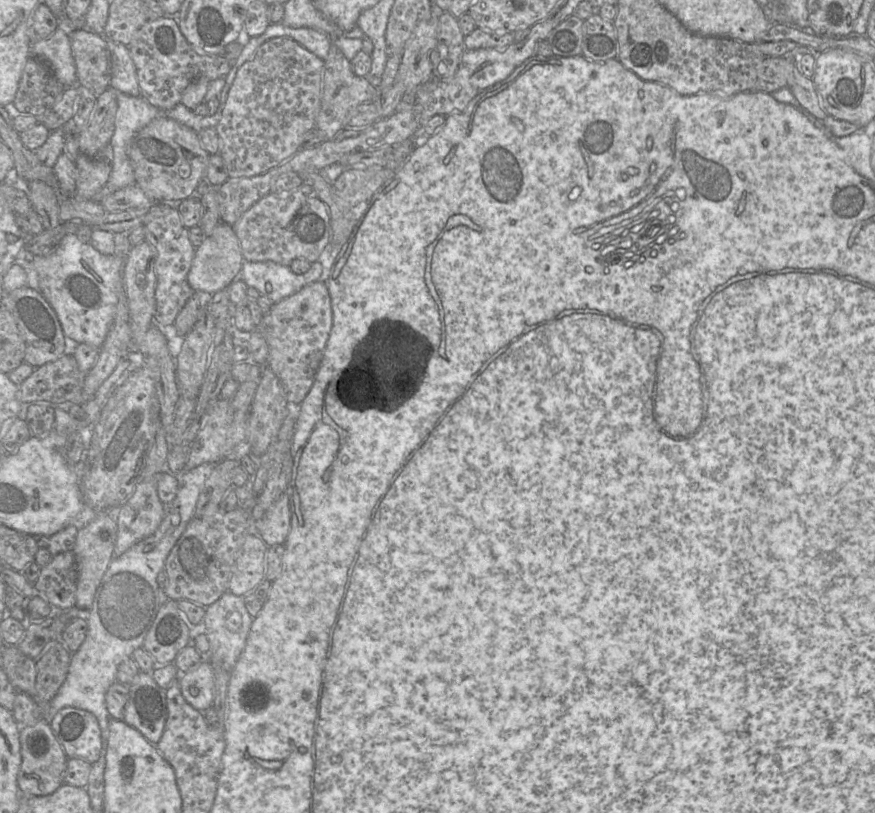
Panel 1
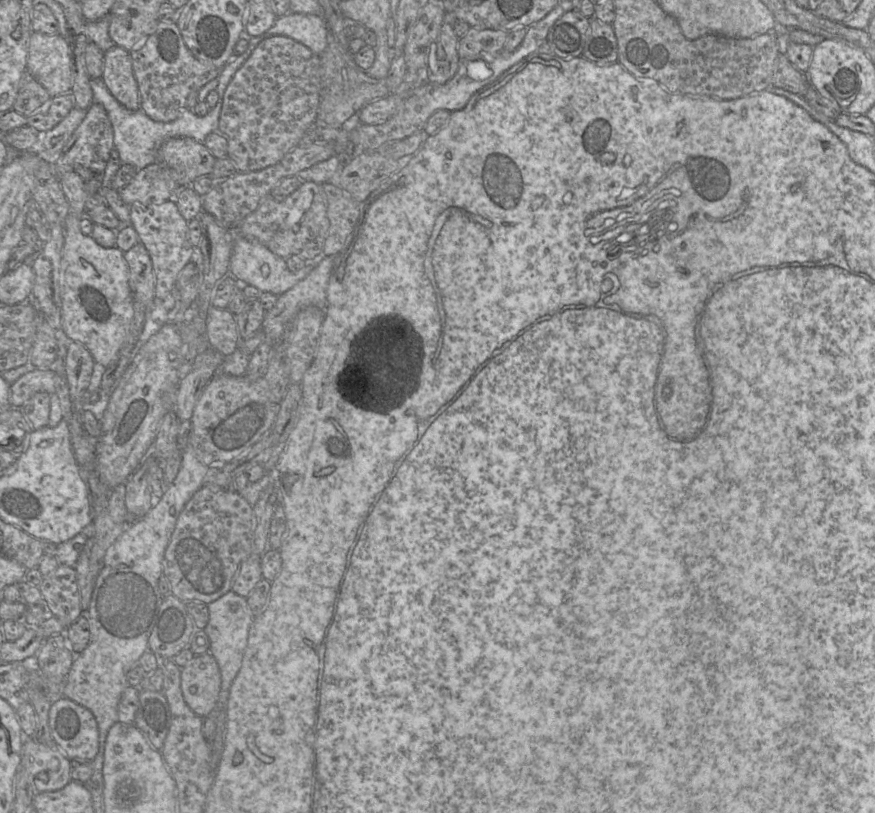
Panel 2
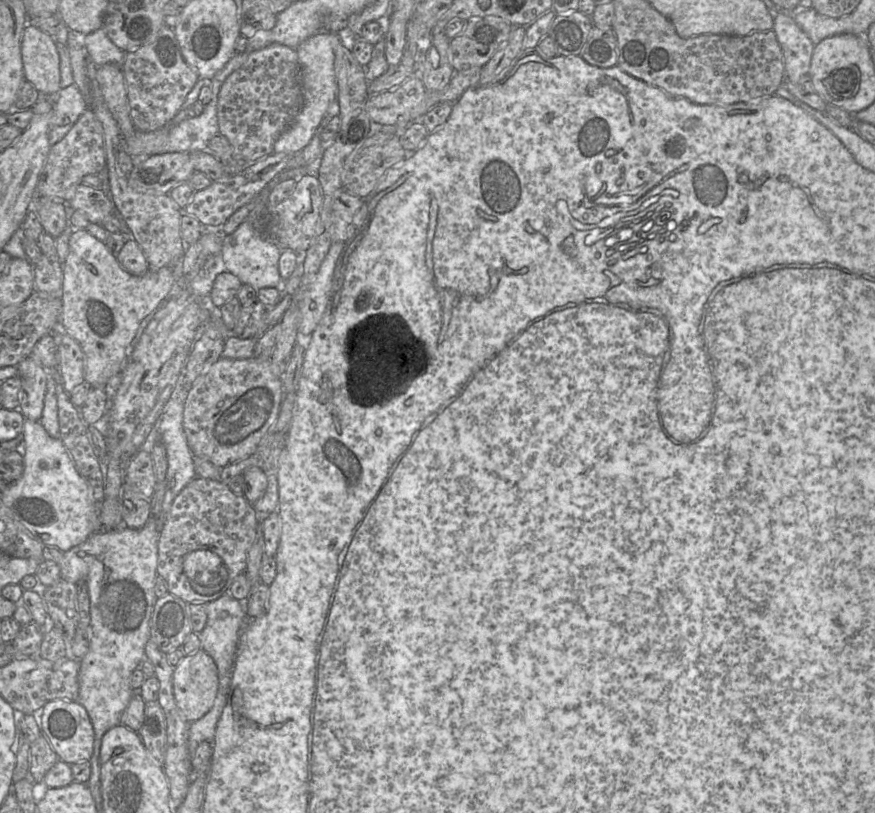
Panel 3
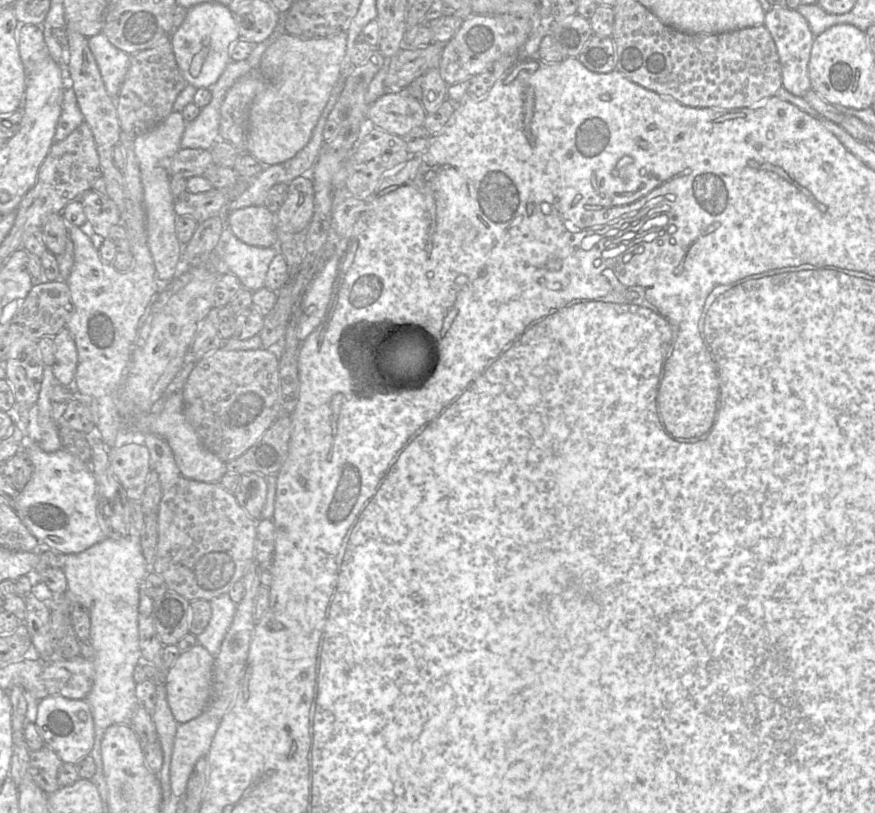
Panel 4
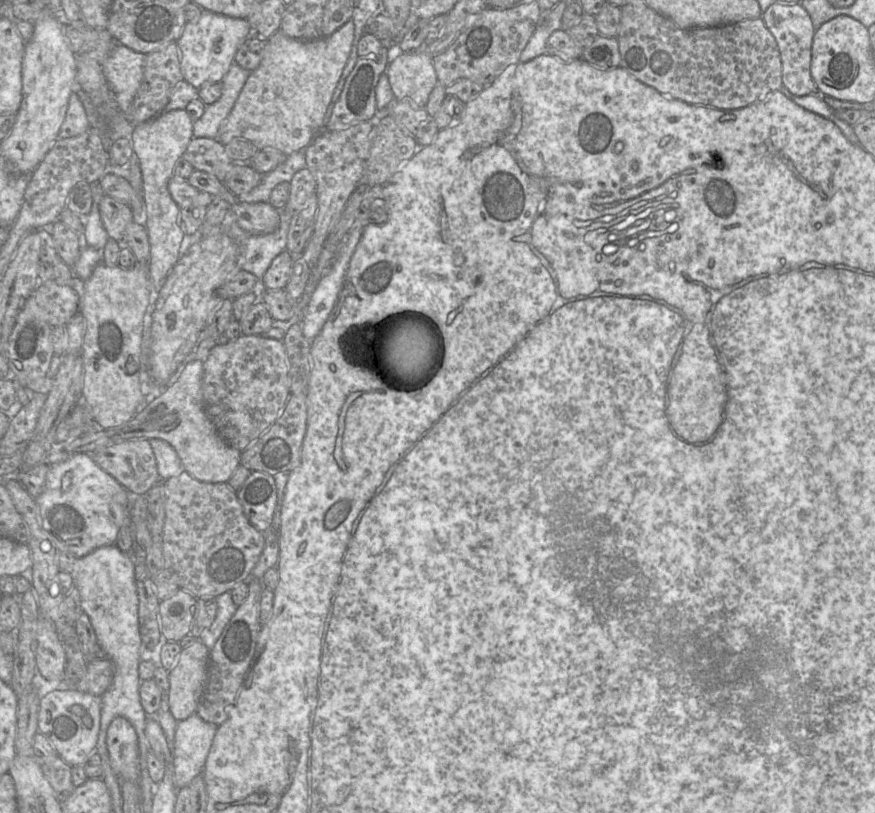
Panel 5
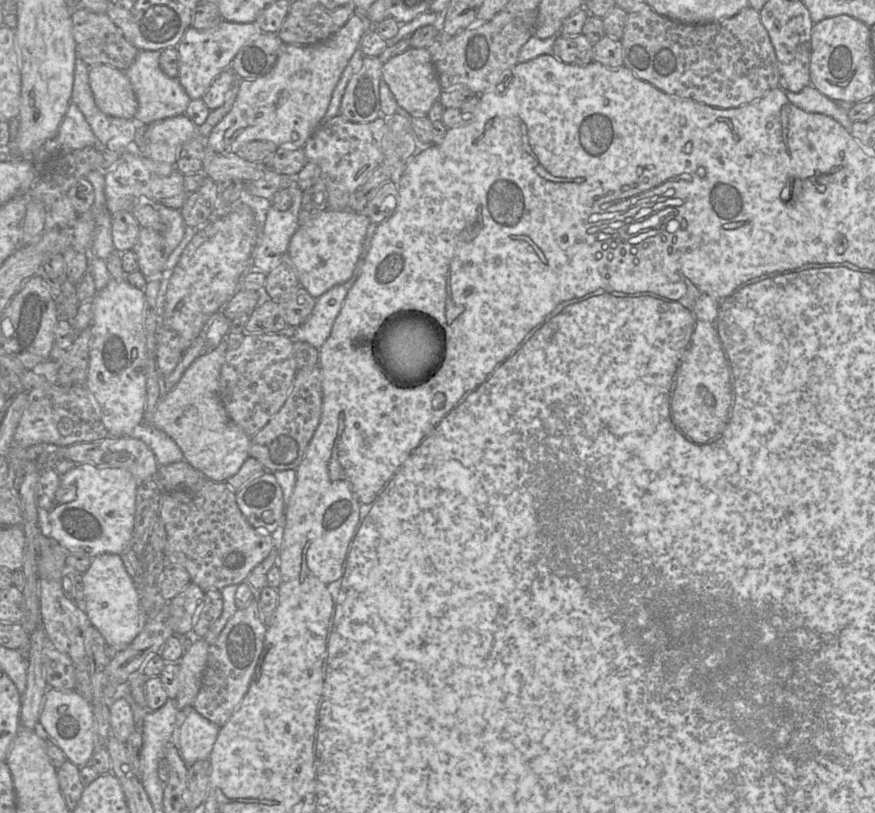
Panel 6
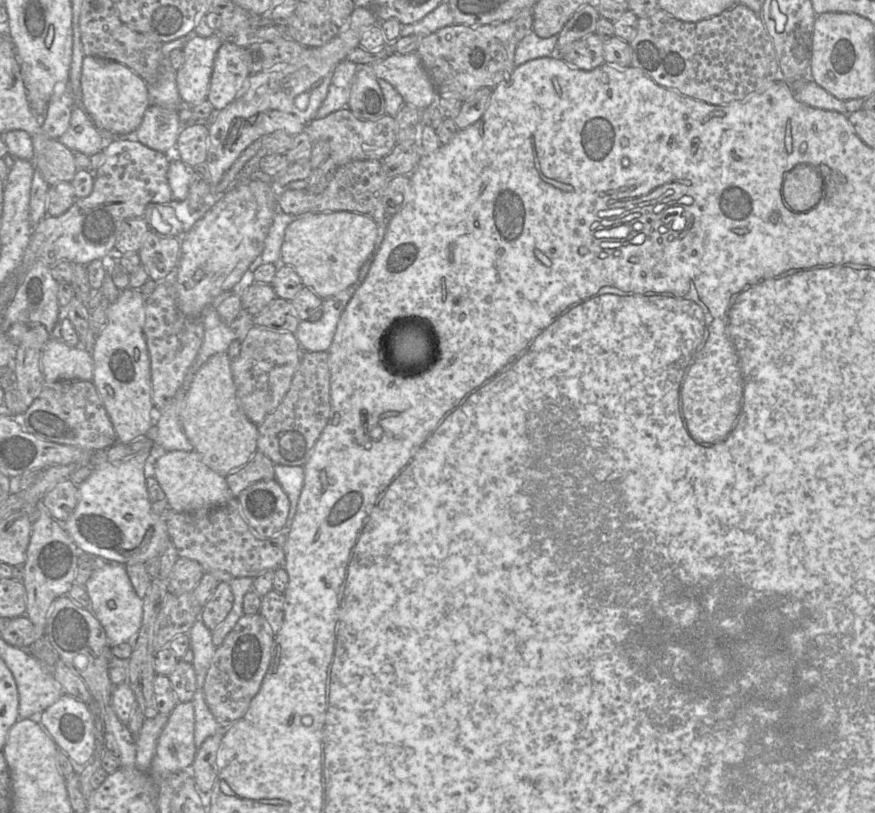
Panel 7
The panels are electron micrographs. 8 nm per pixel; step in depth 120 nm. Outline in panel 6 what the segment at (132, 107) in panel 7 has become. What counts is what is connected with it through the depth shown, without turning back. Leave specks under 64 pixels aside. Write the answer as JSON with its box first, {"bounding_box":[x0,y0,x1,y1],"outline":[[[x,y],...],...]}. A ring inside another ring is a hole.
{"bounding_box":[89,65,138,119],"outline":[[[109,65],[89,68],[89,83],[97,107],[106,115],[134,119],[138,101],[125,72]]]}

